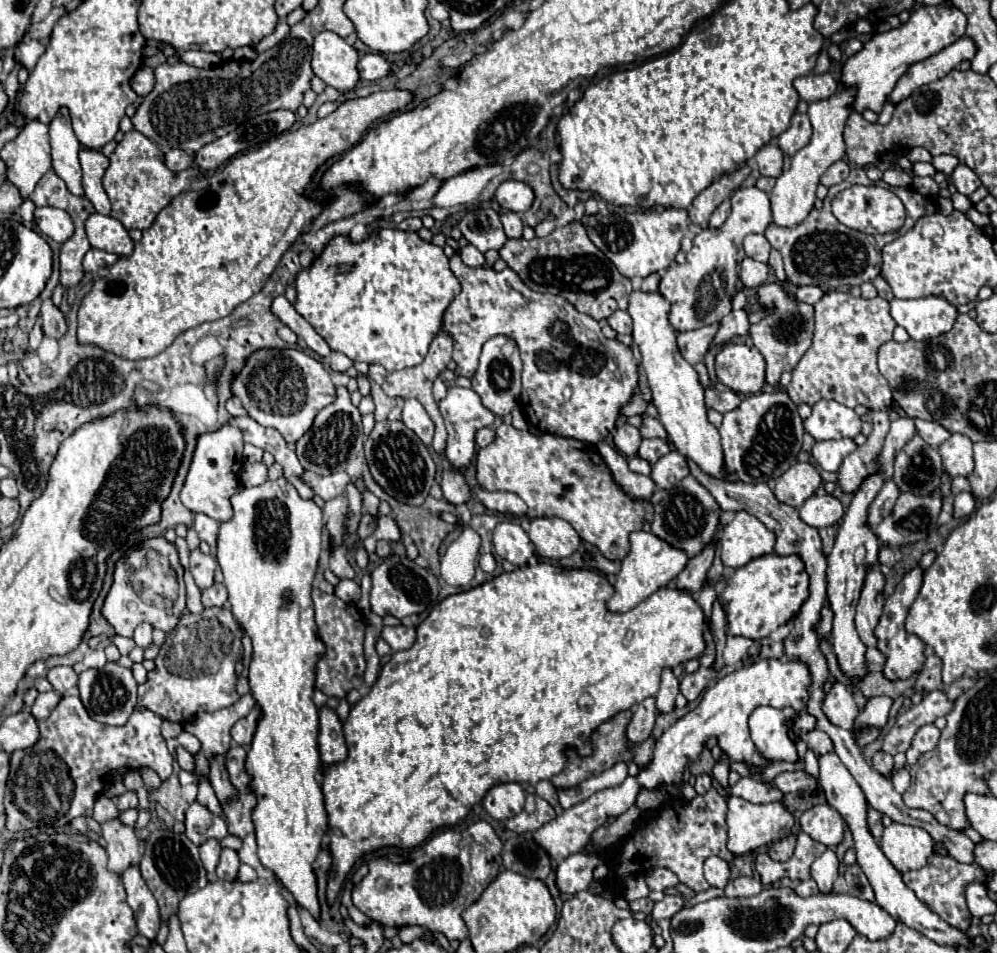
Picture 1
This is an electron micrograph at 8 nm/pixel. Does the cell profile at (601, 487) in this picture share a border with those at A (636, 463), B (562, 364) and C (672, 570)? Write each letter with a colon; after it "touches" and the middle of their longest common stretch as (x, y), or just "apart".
A: apart
B: touches (569, 437)
C: touches (629, 543)

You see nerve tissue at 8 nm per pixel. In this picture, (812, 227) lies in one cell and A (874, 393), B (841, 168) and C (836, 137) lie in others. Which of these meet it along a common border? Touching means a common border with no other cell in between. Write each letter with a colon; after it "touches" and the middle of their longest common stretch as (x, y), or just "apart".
A: touches (836, 290)
B: touches (843, 180)
C: touches (793, 226)

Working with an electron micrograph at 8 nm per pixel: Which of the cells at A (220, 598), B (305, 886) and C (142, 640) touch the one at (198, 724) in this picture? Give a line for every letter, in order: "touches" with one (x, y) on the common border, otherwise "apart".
A: apart
B: touches (253, 697)
C: apart

